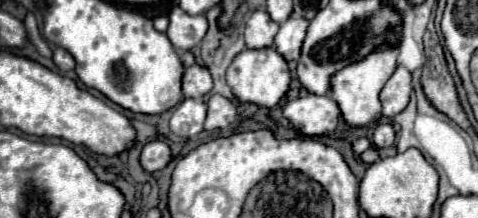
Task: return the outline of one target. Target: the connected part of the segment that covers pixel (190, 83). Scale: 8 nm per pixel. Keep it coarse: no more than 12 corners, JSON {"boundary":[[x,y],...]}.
{"boundary":[[190,66],[182,76],[186,98],[202,98],[212,90],[204,66]]}

